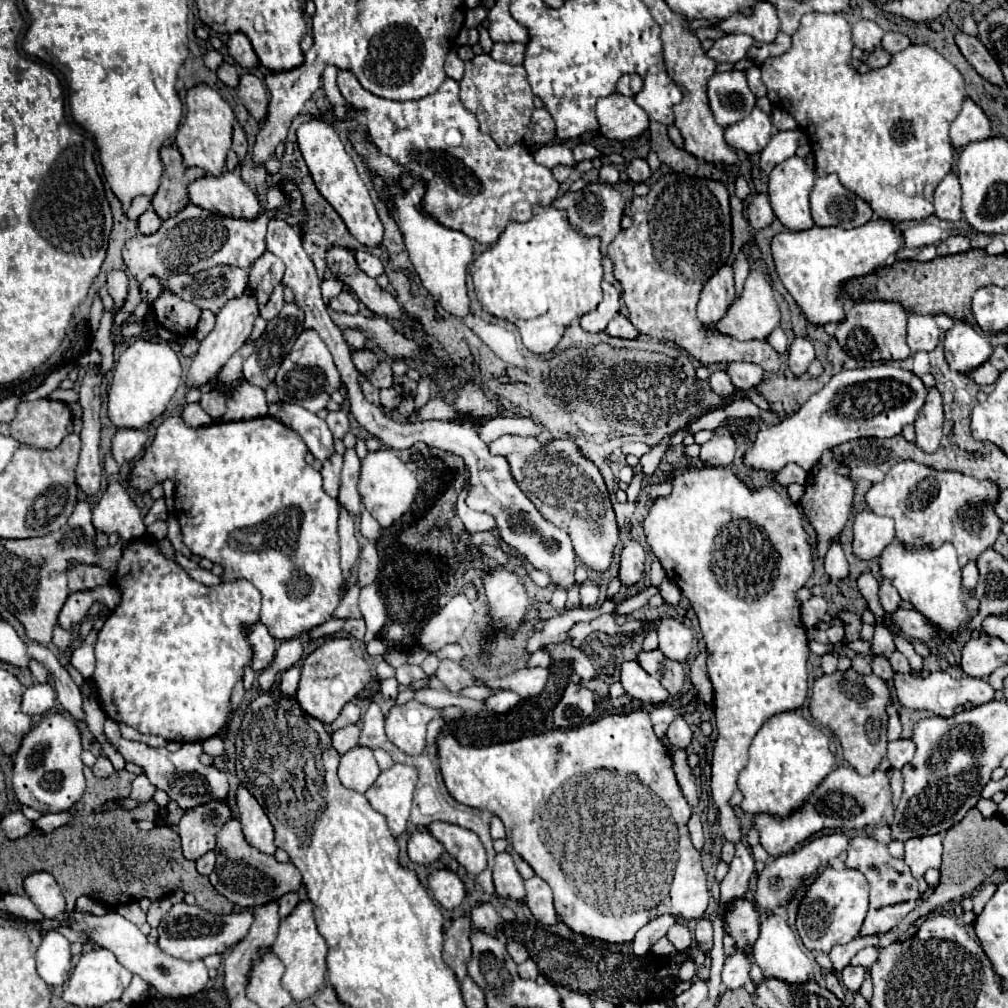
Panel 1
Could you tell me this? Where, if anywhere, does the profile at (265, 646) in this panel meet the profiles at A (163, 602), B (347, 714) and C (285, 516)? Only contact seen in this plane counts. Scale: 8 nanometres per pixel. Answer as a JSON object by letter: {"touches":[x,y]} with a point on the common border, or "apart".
{"A":{"touches":[248,641]},"B":"apart","C":{"touches":[268,631]}}

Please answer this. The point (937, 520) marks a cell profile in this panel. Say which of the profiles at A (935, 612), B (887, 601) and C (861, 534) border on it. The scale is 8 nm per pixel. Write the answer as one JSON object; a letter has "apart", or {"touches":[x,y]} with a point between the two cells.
{"A":{"touches":[933,547]},"B":"apart","C":{"touches":[885,516]}}

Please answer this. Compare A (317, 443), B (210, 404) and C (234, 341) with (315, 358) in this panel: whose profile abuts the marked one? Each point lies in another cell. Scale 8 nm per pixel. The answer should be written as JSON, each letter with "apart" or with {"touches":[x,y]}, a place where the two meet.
{"A":{"touches":[299,406]},"B":"apart","C":"apart"}

